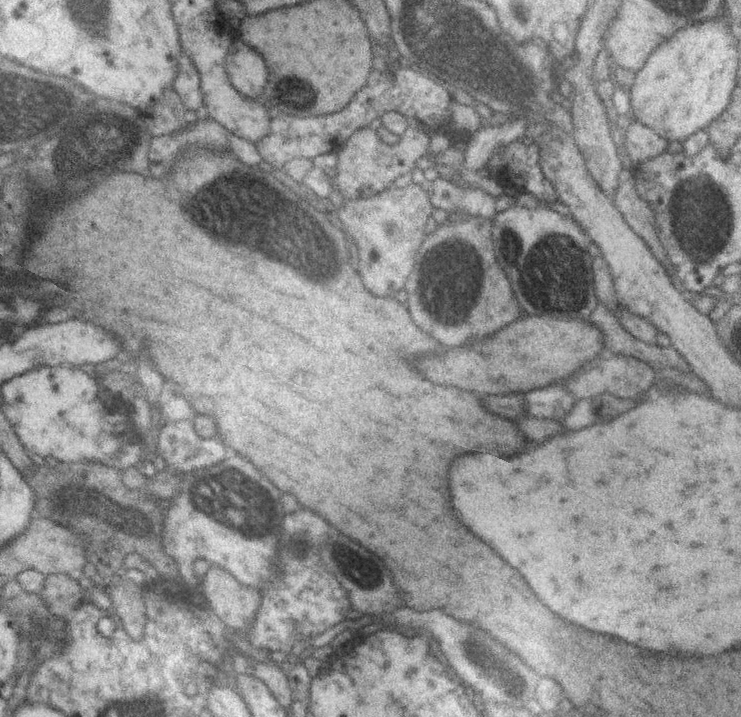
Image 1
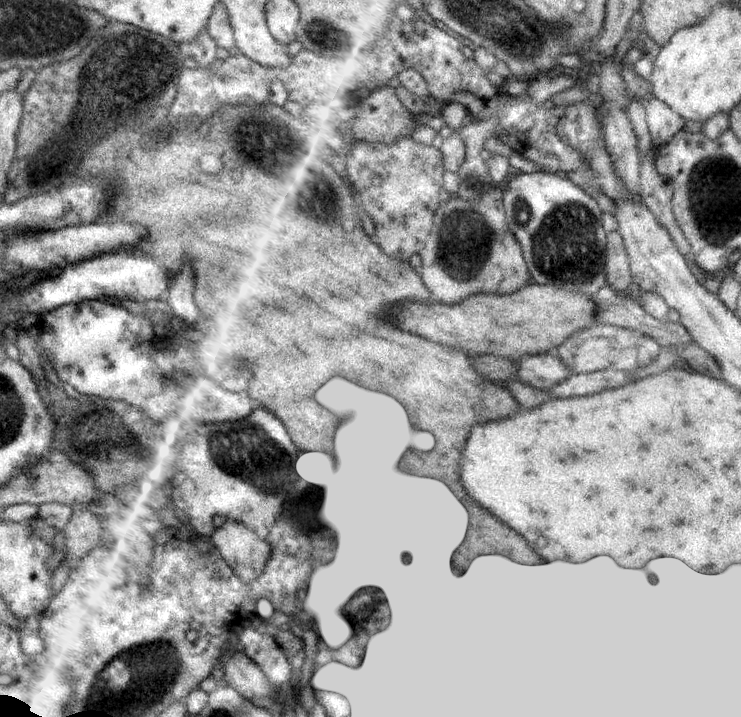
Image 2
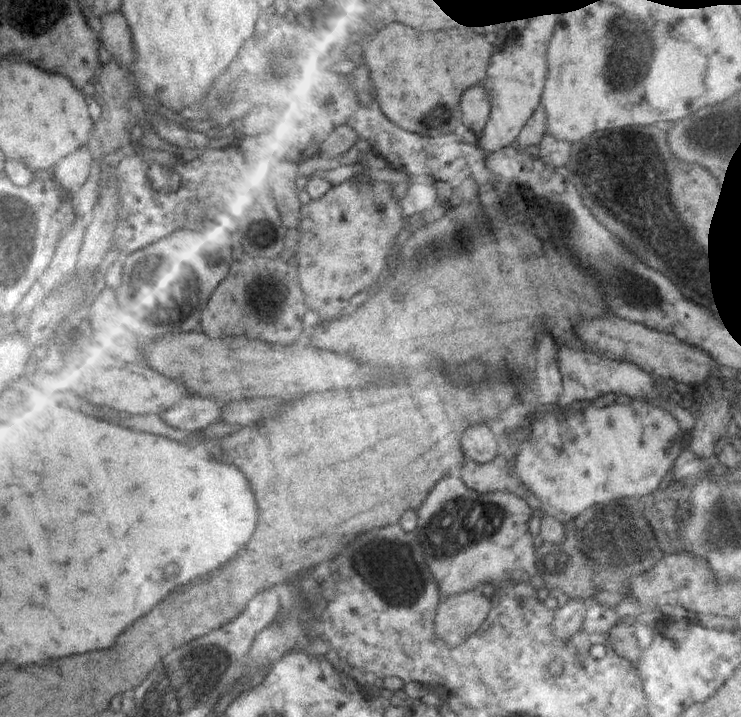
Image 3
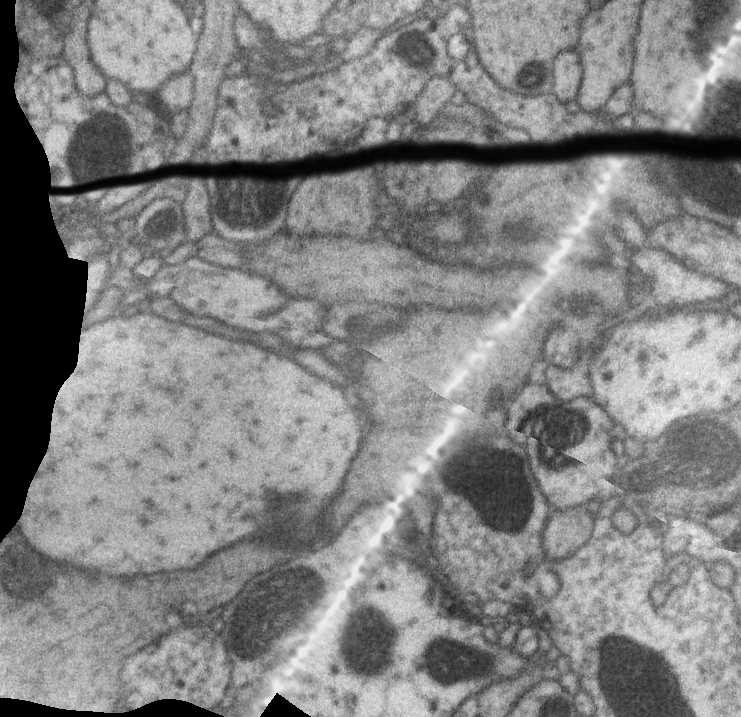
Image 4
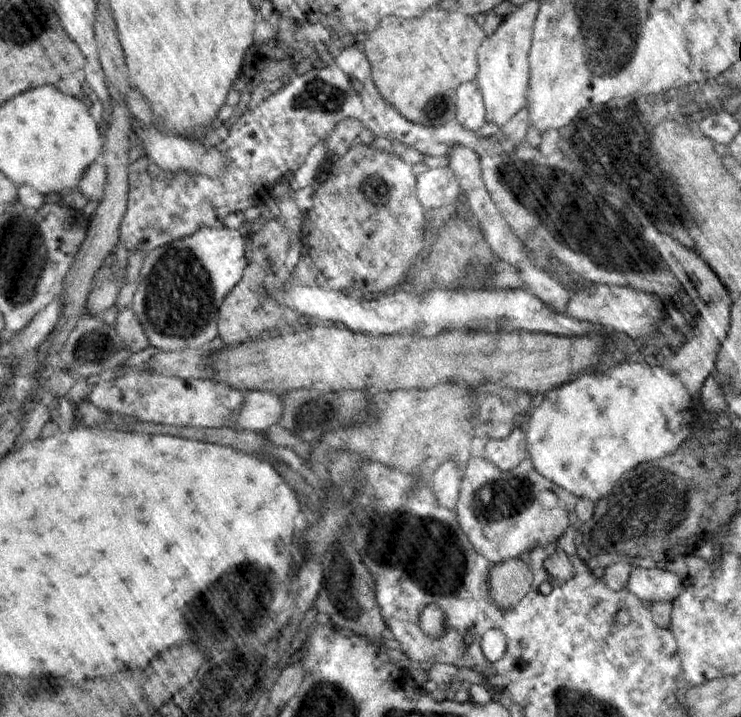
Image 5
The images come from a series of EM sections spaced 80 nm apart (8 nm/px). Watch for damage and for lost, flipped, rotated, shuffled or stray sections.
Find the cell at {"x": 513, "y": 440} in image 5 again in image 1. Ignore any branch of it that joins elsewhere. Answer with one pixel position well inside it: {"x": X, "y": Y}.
{"x": 178, "y": 444}

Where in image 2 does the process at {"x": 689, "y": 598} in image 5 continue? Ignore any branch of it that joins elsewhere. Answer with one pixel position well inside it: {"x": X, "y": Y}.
{"x": 6, "y": 554}

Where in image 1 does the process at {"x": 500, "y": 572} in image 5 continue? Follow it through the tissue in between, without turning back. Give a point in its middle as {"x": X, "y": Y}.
{"x": 231, "y": 604}

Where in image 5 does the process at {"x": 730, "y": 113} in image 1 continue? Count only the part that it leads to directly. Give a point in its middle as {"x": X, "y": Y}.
{"x": 0, "y": 190}

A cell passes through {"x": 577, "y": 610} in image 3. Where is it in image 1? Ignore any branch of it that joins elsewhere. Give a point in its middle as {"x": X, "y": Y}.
{"x": 126, "y": 597}

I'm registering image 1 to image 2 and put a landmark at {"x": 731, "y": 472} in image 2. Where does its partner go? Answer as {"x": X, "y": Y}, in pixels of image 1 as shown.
{"x": 735, "y": 492}

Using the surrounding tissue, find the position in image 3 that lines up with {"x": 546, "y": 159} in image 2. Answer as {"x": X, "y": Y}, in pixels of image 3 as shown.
{"x": 188, "y": 217}

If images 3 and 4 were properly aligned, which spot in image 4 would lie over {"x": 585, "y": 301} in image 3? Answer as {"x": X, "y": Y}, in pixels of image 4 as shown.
{"x": 678, "y": 201}

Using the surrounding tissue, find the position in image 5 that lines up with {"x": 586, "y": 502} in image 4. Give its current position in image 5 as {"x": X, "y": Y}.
{"x": 521, "y": 559}

